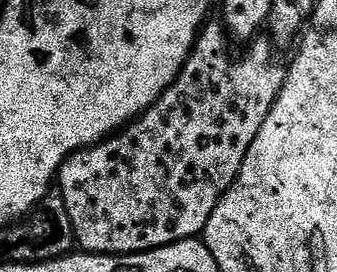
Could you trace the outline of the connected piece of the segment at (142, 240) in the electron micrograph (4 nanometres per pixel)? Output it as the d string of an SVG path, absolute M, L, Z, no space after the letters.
M216 22L211 24L207 29L200 31L194 37L193 43L190 45L189 55L182 61L181 69L174 79L163 89L161 95L146 112L142 113L134 122L128 123L118 134L112 135L110 138L104 139L102 142L96 143L94 146L88 146L80 151L72 152L59 167L57 173L57 188L63 191L63 208L67 211L67 220L71 223L71 232L75 235L75 240L80 245L82 251L94 252L96 254L130 254L132 252L148 252L154 248L161 246L169 246L175 244L178 240L190 240L198 237L203 231L207 219L211 215L215 204L219 201L219 197L227 191L229 185L235 180L236 174L239 173L239 166L243 161L245 154L253 138L257 134L257 130L261 128L265 122L265 118L269 114L269 110L273 106L273 102L279 96L279 92L283 89L284 73L279 72L279 68L275 65L275 52L271 49L271 44L267 40L255 40L247 49L244 50L243 56L231 56L231 52L227 49L228 33L225 31L222 23Z

